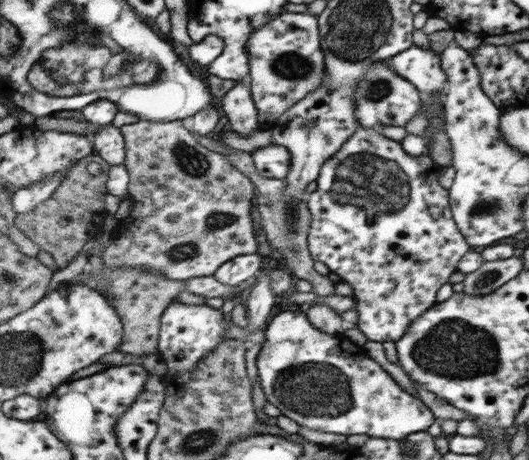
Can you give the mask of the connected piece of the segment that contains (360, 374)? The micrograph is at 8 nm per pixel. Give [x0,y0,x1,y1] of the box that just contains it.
[256,311,435,440]

